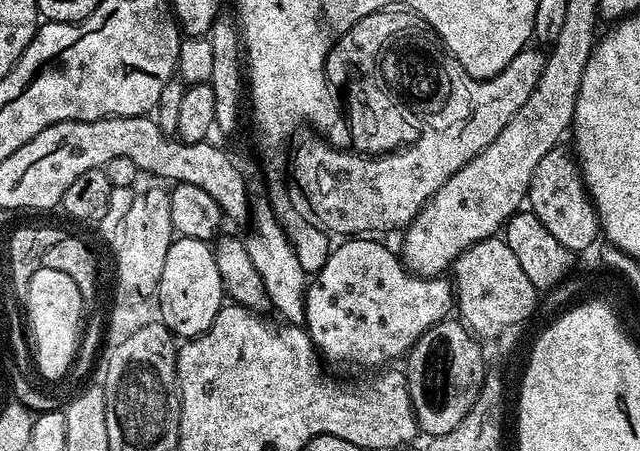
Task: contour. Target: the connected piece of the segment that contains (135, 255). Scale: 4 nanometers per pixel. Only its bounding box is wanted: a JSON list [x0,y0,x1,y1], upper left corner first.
[118,188,174,295]

